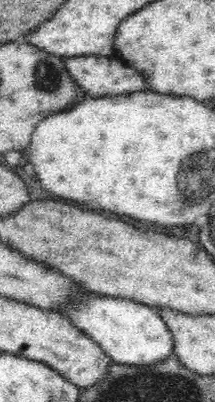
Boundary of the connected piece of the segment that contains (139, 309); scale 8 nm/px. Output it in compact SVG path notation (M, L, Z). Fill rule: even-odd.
M84 291L84 294L79 294L76 299L71 299L66 305L58 306L55 312L63 314L70 319L72 325L88 334L88 337L96 341L113 362L148 365L152 362L164 361L164 358L174 355L172 333L156 310L147 305Z

